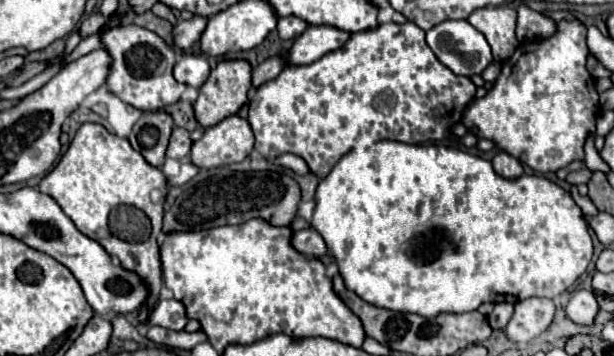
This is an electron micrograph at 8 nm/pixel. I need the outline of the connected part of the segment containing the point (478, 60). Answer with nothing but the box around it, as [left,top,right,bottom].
[426,19,492,77]

